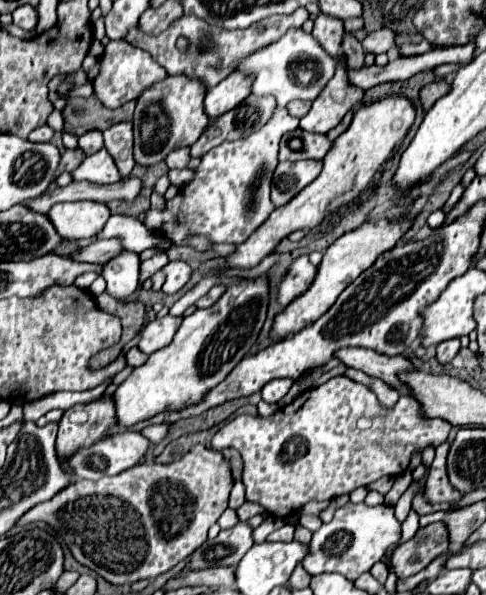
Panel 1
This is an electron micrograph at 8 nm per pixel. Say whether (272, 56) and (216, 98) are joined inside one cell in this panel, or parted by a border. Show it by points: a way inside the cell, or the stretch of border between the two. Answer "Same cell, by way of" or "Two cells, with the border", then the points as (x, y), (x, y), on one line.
Two cells, with the border (236, 70), (242, 71), (244, 74), (247, 75), (253, 75), (253, 77), (255, 77), (254, 83), (251, 87), (251, 93)

